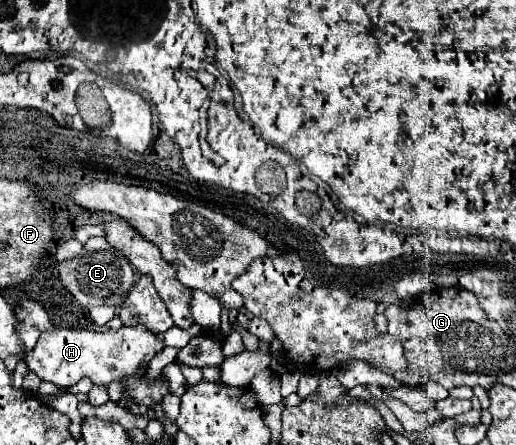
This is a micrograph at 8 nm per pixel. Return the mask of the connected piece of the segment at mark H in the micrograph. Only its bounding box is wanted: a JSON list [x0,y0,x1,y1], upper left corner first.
[25,326,169,408]

